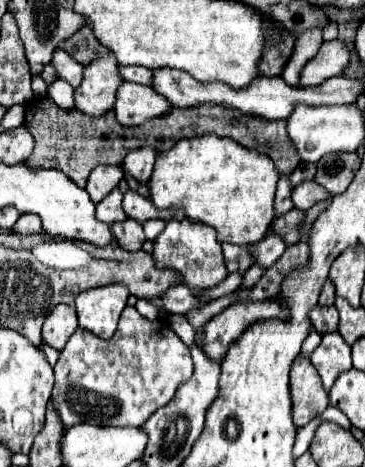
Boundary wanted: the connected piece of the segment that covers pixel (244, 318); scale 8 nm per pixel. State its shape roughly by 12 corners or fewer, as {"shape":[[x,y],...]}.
{"shape":[[275,300],[235,302],[205,324],[219,362],[249,324],[287,316]]}

